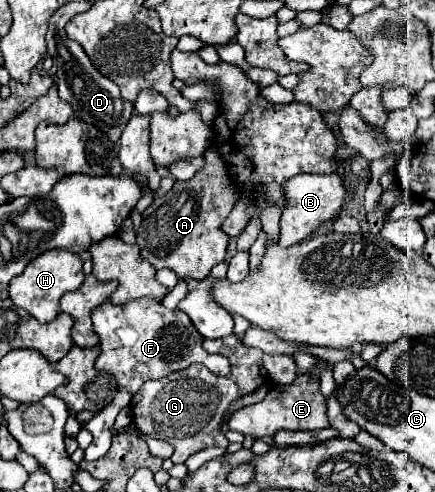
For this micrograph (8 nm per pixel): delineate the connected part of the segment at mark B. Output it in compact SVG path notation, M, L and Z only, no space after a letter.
M297 174L285 182L287 206L281 214L281 238L279 246L289 248L291 244L303 242L311 236L323 222L335 220L343 206L353 198L355 190L345 186L345 180L339 174Z

